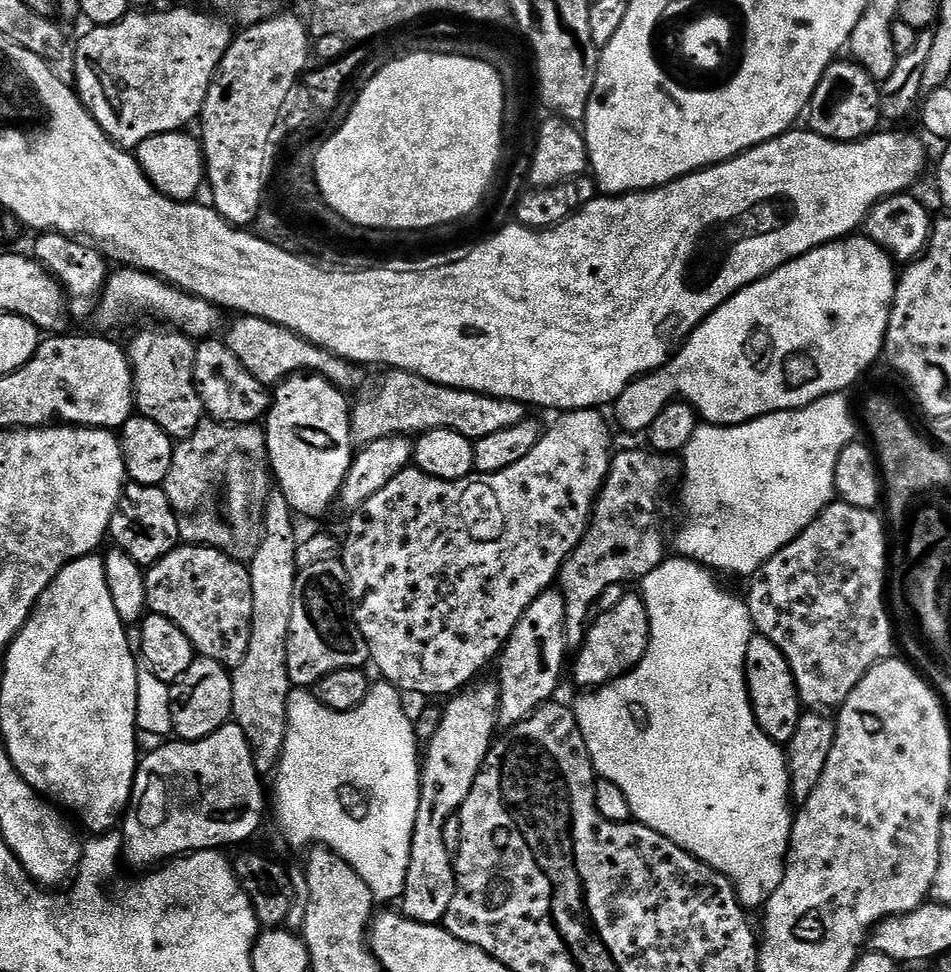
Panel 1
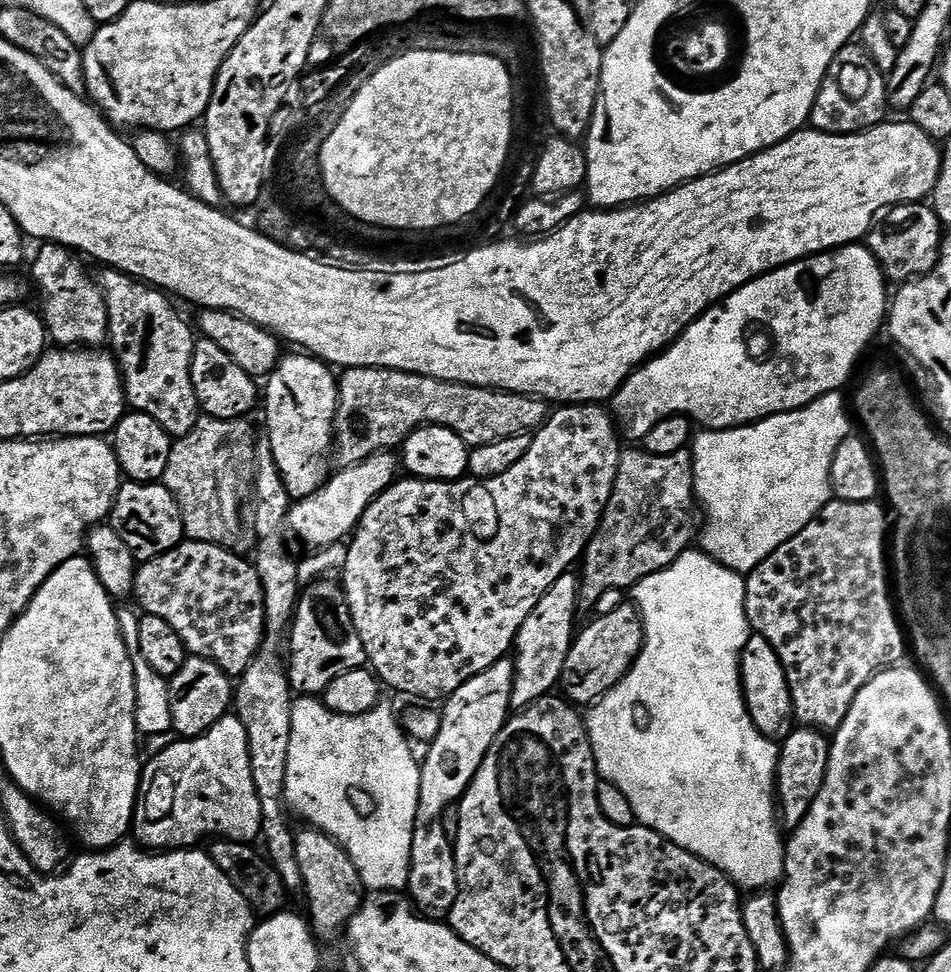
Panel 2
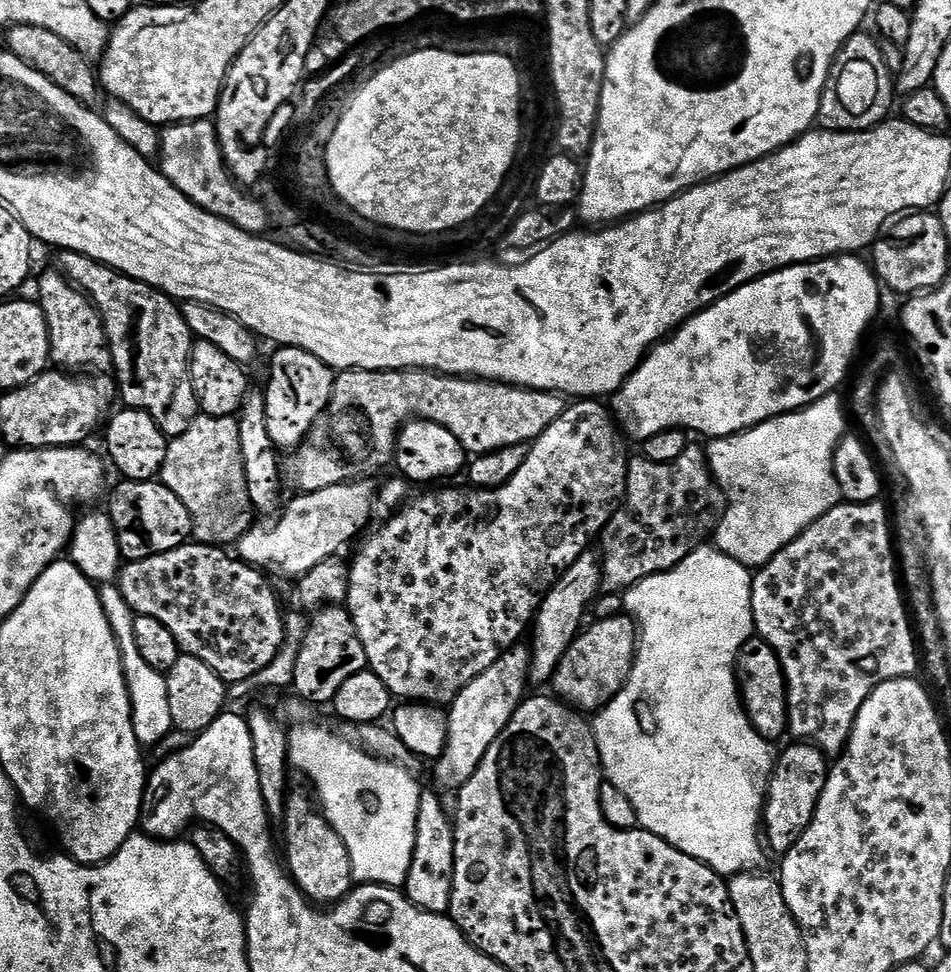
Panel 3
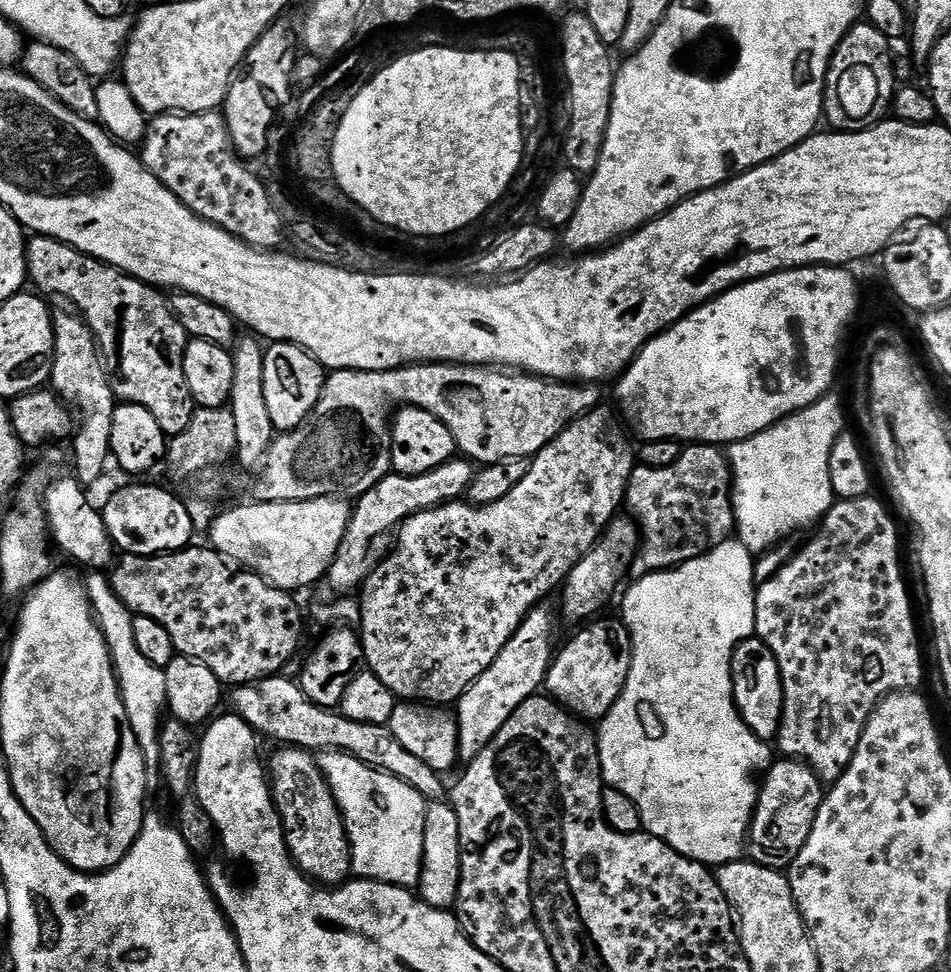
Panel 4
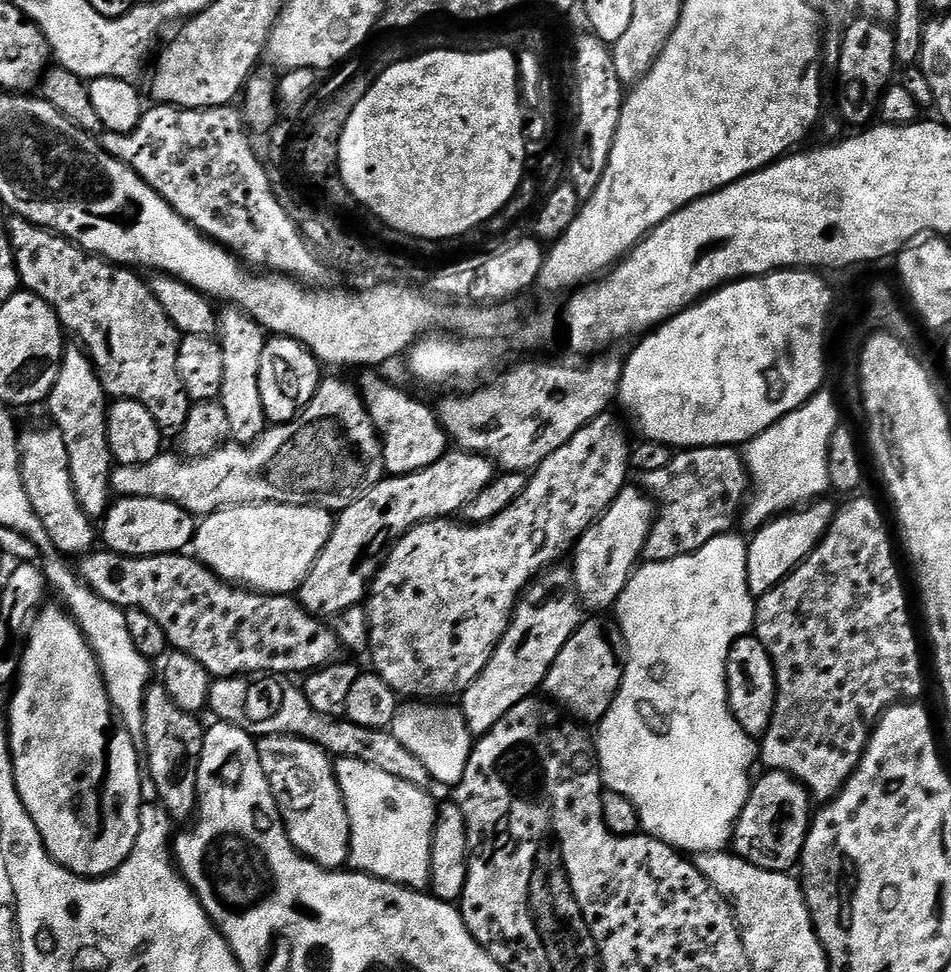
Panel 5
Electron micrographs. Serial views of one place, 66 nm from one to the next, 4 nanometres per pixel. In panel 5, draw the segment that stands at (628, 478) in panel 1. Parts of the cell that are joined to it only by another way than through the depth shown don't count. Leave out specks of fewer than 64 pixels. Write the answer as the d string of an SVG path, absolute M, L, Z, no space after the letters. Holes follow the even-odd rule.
M735 447L690 448L675 453L670 466L643 473L642 488L654 501L652 529L643 559L650 564L694 554L716 536L733 531L750 492L748 466Z

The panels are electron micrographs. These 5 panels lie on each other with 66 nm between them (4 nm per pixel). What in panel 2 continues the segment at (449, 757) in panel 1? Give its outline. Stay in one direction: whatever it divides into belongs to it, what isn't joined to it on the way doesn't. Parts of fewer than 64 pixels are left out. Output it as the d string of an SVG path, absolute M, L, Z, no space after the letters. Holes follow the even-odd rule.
M511 659L494 662L494 666L482 670L482 674L470 678L470 682L462 682L462 686L458 686L458 690L454 690L454 694L443 701L441 729L427 745L428 757L425 760L423 757L420 764L420 793L408 867L406 892L407 895L412 895L411 903L421 913L444 918L454 906L454 898L458 894L456 853L454 844L447 840L446 833L442 830L442 814L445 813L446 806L459 801L463 796L474 774L478 774L484 755L490 750L494 738L498 738L508 723L513 711L512 679L515 669L515 663Z

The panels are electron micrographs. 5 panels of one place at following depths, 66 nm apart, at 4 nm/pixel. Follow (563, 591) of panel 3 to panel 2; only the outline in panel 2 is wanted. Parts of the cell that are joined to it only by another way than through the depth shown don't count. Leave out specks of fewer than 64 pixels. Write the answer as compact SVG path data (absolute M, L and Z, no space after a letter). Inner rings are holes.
M569 570L562 574L562 578L558 578L558 582L554 582L554 586L550 586L550 590L546 590L546 594L542 594L542 598L538 598L538 606L534 606L534 610L530 610L529 616L526 617L526 622L522 622L522 630L518 630L514 645L516 669L512 679L513 709L523 710L527 708L535 700L549 695L559 685L560 675L566 662L566 654L570 654L570 646L578 631L576 612L578 613L579 603L580 578L575 571Z

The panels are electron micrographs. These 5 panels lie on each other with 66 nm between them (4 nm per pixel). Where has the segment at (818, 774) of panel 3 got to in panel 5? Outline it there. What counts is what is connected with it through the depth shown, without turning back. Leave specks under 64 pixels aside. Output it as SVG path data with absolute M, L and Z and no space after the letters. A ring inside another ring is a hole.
M765 771L763 775L764 777L760 781L757 779L753 783L746 806L736 820L736 828L732 832L730 848L731 851L741 856L746 862L750 862L762 870L788 872L799 865L800 855L808 837L808 830L812 827L814 819L814 801L808 795L808 789L796 781L793 776L787 776L784 772L770 771Z

